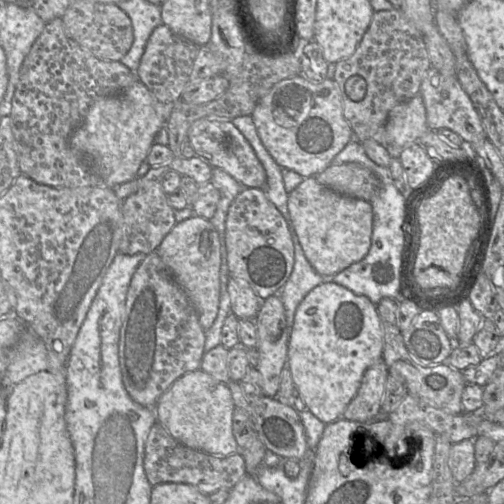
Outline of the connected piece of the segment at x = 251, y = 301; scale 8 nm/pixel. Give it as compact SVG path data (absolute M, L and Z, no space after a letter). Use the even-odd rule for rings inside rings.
M233 276L228 279L227 292L230 297L231 313L238 319L255 321L265 299L260 299L244 280Z

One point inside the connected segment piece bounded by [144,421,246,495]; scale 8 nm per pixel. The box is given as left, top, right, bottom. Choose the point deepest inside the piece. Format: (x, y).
(166, 460)

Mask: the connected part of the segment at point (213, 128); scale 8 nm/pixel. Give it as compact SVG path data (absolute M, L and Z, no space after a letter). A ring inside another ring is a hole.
M201 118L190 126L188 141L196 156L212 168L220 168L246 188L262 188L266 182L266 172L254 149L232 121Z

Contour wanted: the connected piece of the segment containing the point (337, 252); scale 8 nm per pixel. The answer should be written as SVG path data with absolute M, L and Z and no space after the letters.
M311 176L288 194L287 206L305 257L319 274L334 276L368 253L373 224L370 202L338 193Z

